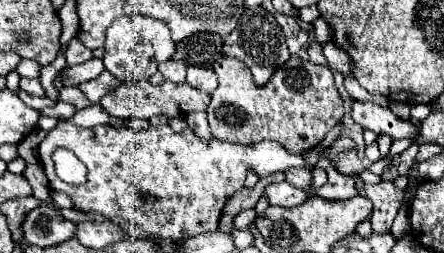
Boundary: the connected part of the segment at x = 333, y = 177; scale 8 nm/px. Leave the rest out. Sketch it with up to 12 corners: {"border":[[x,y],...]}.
{"border":[[326,160],[328,182],[312,192],[326,200],[346,200],[360,194],[352,176],[336,172]]}

